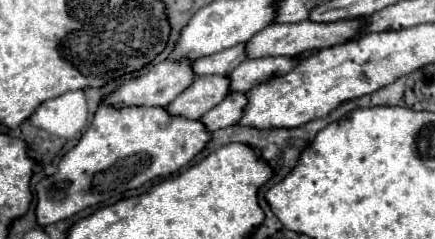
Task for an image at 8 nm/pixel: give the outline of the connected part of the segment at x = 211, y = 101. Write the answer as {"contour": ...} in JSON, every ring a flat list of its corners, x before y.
{"contour":[[201,76,201,80,195,78,195,82,181,92,167,110,175,116,185,118,201,118,205,112,221,104,225,96,229,94,229,76]]}

